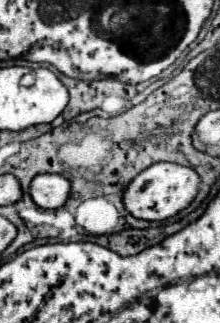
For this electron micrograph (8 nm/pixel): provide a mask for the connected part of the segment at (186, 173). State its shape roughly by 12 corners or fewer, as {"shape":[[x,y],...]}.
{"shape":[[158,162],[124,192],[136,218],[160,222],[198,194],[194,168]]}

